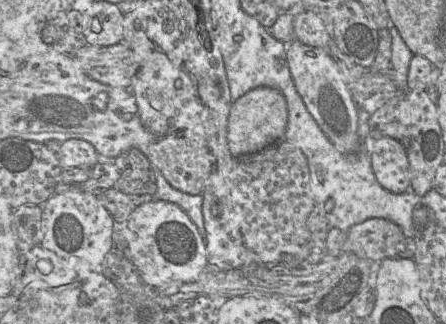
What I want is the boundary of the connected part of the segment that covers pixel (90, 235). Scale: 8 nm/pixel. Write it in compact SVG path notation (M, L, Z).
M66 190L52 195L43 204L42 209L44 237L40 245L49 250L49 255L39 260L37 266L40 273L32 277L33 283L26 288L53 290L61 286L76 284L77 281L83 280L83 276L93 276L94 271L99 271L104 276L103 261L105 255L114 246L112 233L115 221L99 198L80 190Z

